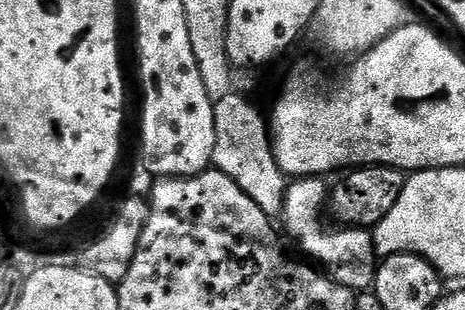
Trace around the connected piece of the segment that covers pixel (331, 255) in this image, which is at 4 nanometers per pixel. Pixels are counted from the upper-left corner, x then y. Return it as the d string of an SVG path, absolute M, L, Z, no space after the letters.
M323 177L295 179L287 187L282 222L289 236L309 254L307 257L313 263L323 267L328 277L354 292L367 291L376 280L376 245L372 243L371 233L367 229L337 228L324 223L330 193L329 183L324 182L327 181Z

